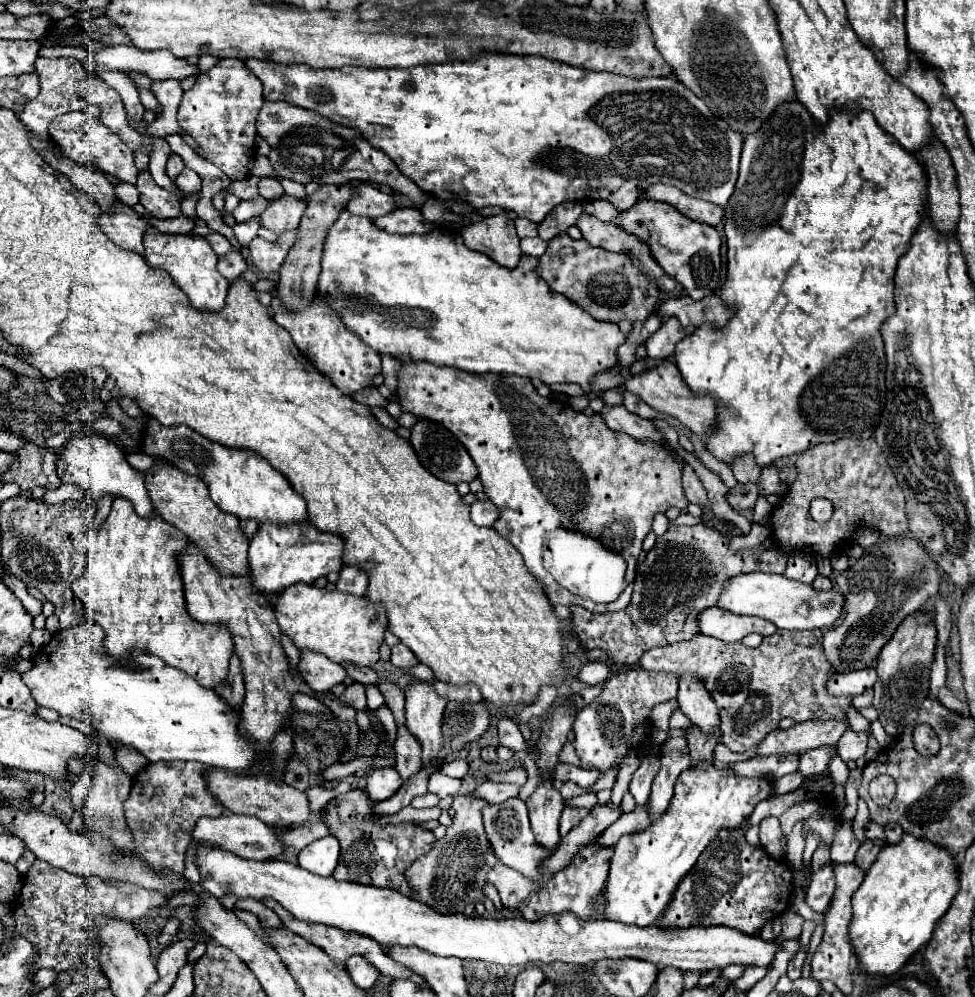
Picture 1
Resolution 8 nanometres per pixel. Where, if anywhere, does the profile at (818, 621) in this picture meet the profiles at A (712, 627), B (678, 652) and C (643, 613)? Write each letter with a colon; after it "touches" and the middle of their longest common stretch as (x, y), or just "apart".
A: touches (748, 615)
B: touches (799, 629)
C: touches (745, 573)

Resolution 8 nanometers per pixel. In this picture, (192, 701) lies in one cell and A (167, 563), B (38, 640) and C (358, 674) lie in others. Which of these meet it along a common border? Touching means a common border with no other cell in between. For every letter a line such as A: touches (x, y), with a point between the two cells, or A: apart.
A: touches (145, 652)
B: touches (44, 644)
C: apart

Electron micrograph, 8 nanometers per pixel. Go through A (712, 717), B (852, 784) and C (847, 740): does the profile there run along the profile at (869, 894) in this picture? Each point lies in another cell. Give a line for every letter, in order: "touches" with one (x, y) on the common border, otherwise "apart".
A: apart
B: apart
C: apart

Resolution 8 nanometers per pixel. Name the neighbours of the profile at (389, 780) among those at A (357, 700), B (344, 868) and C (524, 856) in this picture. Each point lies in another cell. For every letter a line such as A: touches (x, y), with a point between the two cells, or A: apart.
A: apart
B: touches (368, 796)
C: apart

